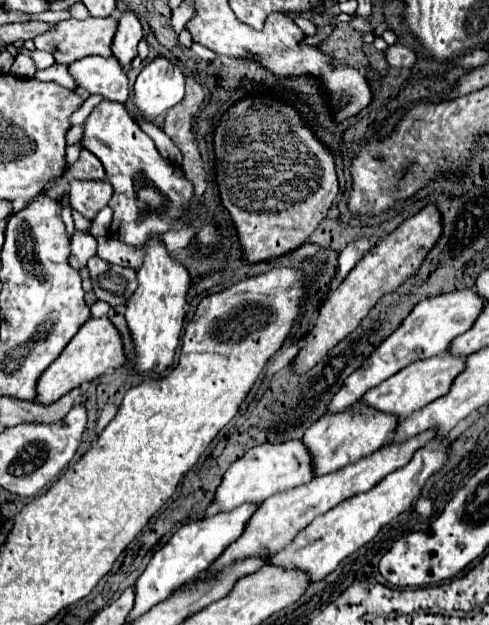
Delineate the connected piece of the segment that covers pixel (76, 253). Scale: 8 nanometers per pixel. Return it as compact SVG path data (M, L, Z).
M75 229L71 237L71 265L75 269L81 269L87 263L87 259L95 255L95 249L97 249L97 241L91 237L91 233Z

